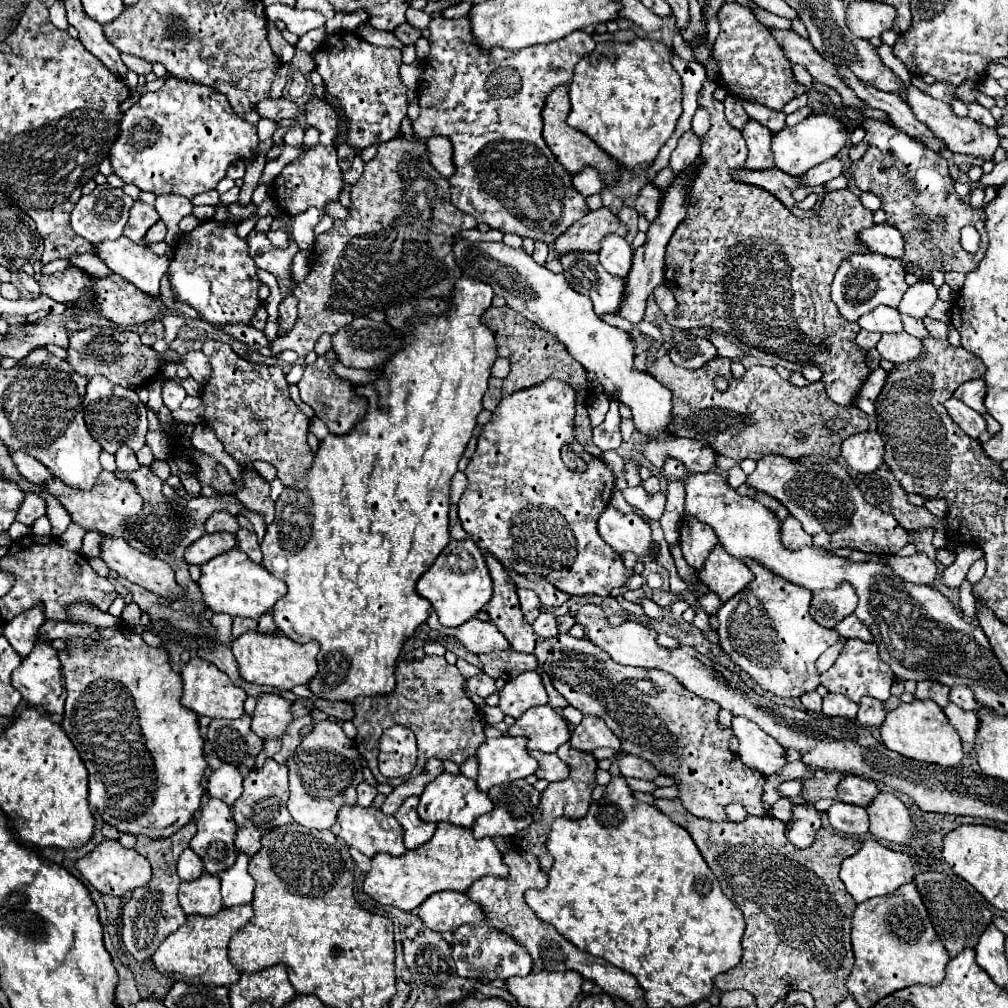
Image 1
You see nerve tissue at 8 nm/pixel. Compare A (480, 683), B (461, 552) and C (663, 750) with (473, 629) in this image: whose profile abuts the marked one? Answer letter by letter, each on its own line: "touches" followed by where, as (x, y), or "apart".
A: apart
B: touches (461, 623)
C: touches (501, 632)

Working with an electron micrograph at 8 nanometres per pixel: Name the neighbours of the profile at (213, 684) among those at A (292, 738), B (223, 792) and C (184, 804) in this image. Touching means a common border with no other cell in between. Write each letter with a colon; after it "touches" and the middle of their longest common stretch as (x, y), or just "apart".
A: apart
B: apart
C: touches (180, 698)

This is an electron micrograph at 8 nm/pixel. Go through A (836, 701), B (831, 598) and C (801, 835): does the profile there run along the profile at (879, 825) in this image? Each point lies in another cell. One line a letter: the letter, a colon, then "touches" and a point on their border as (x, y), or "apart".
A: apart
B: apart
C: apart

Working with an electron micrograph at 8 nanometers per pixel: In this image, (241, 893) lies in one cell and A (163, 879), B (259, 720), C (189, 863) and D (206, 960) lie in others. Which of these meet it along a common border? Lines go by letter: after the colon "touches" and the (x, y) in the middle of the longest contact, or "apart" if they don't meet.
A: apart
B: apart
C: apart
D: touches (237, 906)

